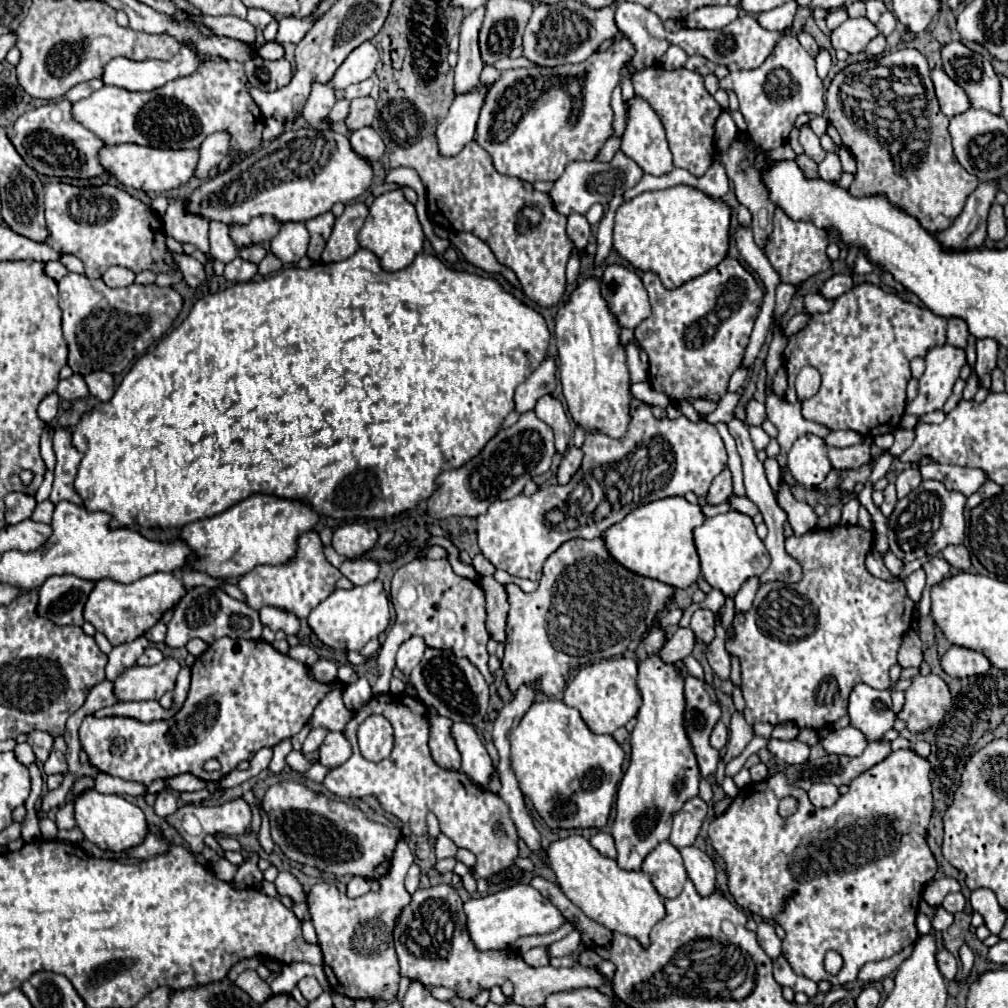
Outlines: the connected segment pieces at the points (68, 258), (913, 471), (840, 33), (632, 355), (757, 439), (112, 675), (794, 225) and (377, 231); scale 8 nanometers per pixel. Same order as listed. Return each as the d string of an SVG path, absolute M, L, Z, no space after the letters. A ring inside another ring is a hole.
M66 254L63 255L59 261L65 265L70 272L75 272L81 275L85 275L85 269L83 262L76 256Z
M909 468L909 470L903 470L899 476L897 476L897 496L903 498L907 496L911 490L915 490L917 486L921 484L921 474L917 468Z
M849 18L843 22L837 30L831 34L831 46L835 50L843 48L849 54L859 54L865 50L871 38L875 38L879 32L875 24L871 24L867 18Z
M635 340L627 342L627 366L629 366L629 374L631 374L631 382L647 382L647 368L641 364L639 360L639 344L635 344Z
M751 426L751 428L749 428L749 434L751 434L751 440L753 440L753 444L755 444L757 450L765 450L767 444L771 442L771 436L769 436L763 428Z
M139 636L139 640L133 640L133 642L127 642L127 644L121 644L121 646L115 646L109 654L109 662L107 662L107 680L117 680L119 674L123 674L123 670L131 668L137 664L137 658L143 654L143 650L149 646L147 638L145 636Z
M781 208L775 210L773 216L773 232L769 236L769 242L765 246L765 256L769 258L771 266L779 272L781 280L787 284L799 284L813 274L827 270L831 266L831 260L825 254L827 248L827 230L815 228L811 222L793 222Z
M401 188L383 192L379 198L375 198L375 202L369 208L365 226L361 228L357 238L359 238L359 246L371 250L381 260L381 266L387 272L399 272L399 270L407 268L413 262L413 258L421 252L423 242L425 242L421 224L417 220L415 206L411 202L407 202Z

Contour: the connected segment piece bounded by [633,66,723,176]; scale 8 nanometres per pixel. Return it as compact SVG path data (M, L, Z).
M651 66L633 76L633 86L635 86L635 94L651 104L661 124L665 126L667 142L673 152L673 166L685 168L695 176L703 176L705 170L715 160L713 124L717 116L723 112L723 108L703 86L703 76L687 68L667 72L661 66Z

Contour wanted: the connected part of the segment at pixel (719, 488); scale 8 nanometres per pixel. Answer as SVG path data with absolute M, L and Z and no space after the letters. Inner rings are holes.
M725 466L723 472L719 472L719 476L715 476L709 494L707 494L707 502L709 504L721 504L727 502L733 496L733 484L731 484L731 470Z

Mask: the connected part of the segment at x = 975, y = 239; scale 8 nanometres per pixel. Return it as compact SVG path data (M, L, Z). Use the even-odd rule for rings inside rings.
M981 182L955 222L937 234L939 242L951 250L979 248L987 238L987 216L997 190L997 182Z

